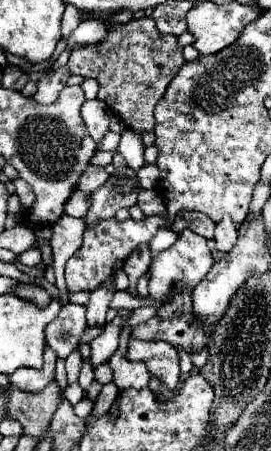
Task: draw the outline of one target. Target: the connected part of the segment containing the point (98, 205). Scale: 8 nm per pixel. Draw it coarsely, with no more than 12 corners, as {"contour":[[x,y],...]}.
{"contour":[[133,169],[115,173],[89,195],[91,229],[135,205],[141,185]]}

